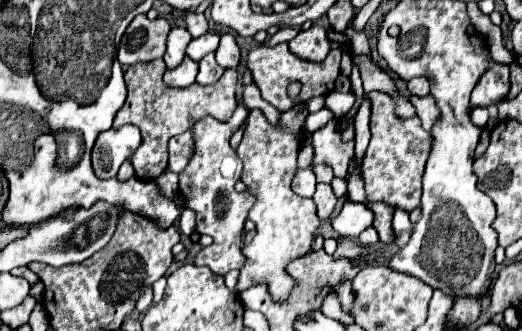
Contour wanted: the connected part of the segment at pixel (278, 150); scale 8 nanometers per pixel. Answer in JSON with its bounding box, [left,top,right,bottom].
[237,102,321,302]

